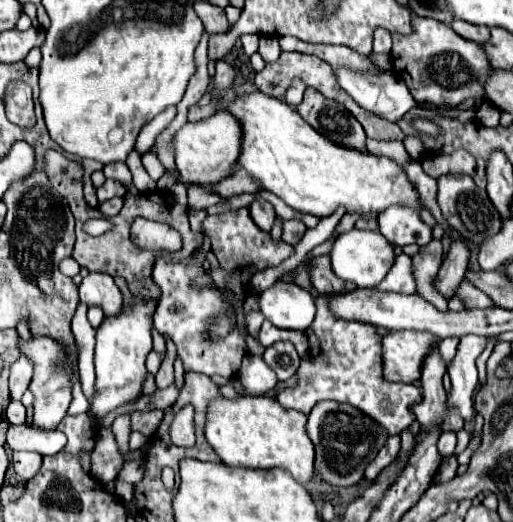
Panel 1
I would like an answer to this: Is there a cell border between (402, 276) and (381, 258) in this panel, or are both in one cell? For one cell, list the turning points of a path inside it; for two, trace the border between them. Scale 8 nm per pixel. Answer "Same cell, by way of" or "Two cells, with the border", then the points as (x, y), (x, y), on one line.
Two cells, with the border (375, 289), (375, 286), (378, 286), (385, 279), (385, 276), (387, 276), (388, 271), (392, 270), (396, 257)

